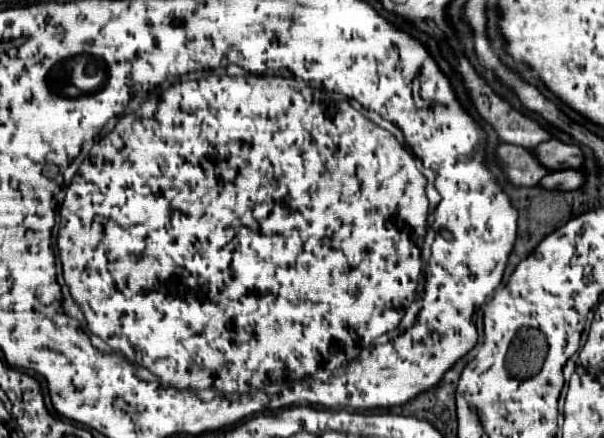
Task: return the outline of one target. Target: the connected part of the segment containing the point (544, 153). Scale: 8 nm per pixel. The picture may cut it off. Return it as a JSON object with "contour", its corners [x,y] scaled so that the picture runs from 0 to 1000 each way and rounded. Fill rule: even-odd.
{"contour":[[[922,317],[892,326],[879,345],[886,349],[886,363],[892,363],[892,372],[909,390],[922,390],[922,372],[965,372],[959,336],[935,331]]]}

